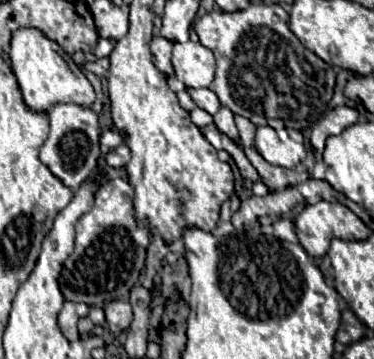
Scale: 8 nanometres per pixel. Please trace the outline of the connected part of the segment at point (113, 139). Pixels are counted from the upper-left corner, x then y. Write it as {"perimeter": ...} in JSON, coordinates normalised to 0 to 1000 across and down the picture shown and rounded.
{"perimeter":[[[291,359],[291,365],[281,365],[275,376],[270,376],[270,426],[281,432],[286,421],[297,421],[302,409],[313,409],[313,404],[324,404],[329,398],[329,382],[307,365],[307,359]]]}

